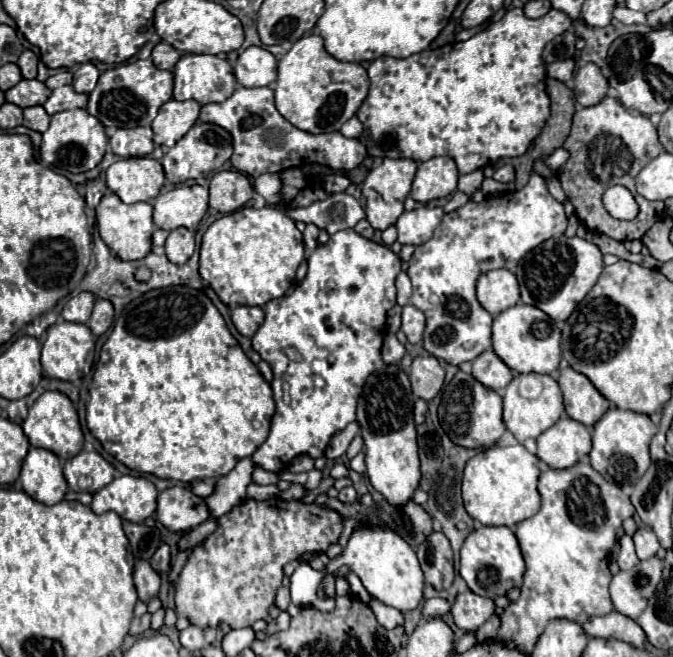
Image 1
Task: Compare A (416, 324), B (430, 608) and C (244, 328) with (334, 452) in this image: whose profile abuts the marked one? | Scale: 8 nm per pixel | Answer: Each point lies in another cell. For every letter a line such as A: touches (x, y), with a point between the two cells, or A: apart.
A: apart
B: apart
C: apart

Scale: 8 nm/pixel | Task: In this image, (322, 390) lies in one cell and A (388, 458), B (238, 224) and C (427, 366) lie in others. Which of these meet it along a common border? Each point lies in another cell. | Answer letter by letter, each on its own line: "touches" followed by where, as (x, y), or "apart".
A: touches (362, 389)
B: touches (272, 299)
C: apart

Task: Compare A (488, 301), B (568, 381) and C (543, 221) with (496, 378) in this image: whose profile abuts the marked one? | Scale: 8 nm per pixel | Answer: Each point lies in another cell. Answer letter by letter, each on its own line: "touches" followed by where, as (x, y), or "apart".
A: apart
B: apart
C: touches (480, 353)

